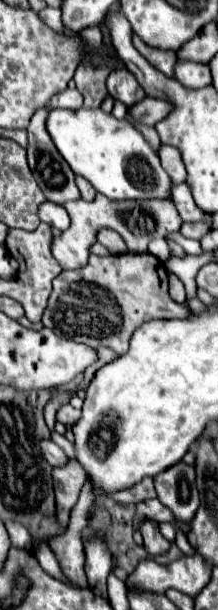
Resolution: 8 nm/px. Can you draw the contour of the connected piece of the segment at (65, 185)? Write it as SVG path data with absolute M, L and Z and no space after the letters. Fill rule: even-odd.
M45 107L35 111L35 115L31 117L31 123L29 123L29 127L27 127L27 133L29 133L27 161L29 161L29 167L31 167L33 175L35 175L35 181L39 183L43 195L47 197L47 201L65 205L67 201L77 199L77 197L79 197L79 189L77 189L77 185L75 185L75 175L73 175L73 171L69 169L69 165L65 163L65 159L57 153L57 149L55 149L51 137L45 133Z

